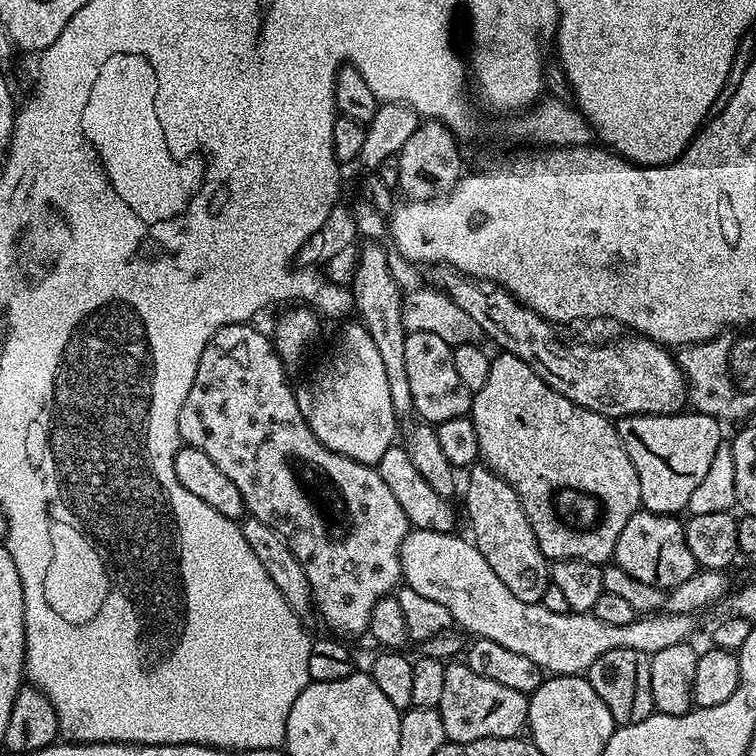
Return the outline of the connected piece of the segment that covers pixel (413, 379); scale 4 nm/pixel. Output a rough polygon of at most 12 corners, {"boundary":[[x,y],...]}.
{"boundary":[[409,332],[415,415],[433,426],[472,411],[453,345]]}

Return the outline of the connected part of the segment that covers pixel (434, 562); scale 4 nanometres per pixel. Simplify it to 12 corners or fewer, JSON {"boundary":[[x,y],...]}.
{"boundary":[[409,531],[403,583],[465,633],[574,676],[666,650],[693,617],[610,626],[514,598],[471,539]]}

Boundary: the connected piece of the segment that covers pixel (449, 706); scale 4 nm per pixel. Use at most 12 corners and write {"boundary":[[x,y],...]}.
{"boundary":[[467,663],[446,667],[439,710],[454,744],[520,736],[528,696]]}

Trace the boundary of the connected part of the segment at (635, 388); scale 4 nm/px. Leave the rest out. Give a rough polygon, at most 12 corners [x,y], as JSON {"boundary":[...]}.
{"boundary":[[492,280],[439,287],[500,352],[609,418],[686,408],[677,357],[645,336],[560,337]]}

